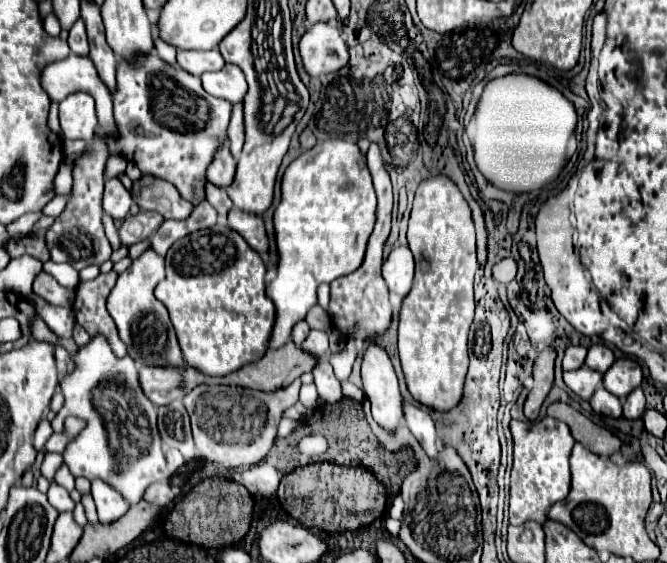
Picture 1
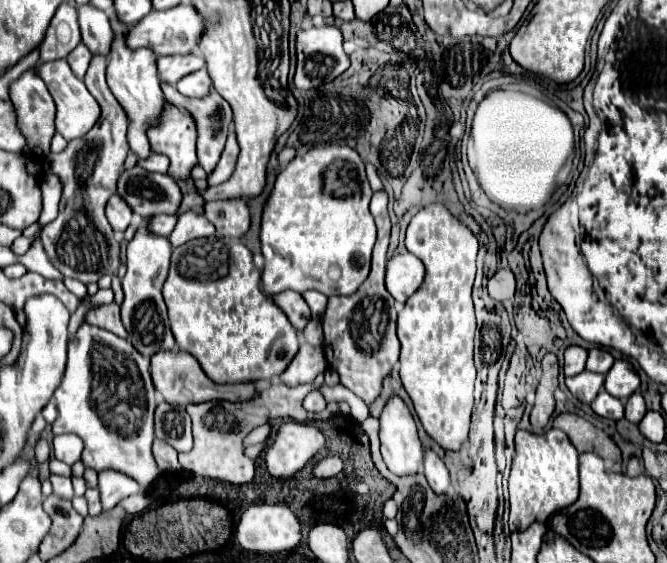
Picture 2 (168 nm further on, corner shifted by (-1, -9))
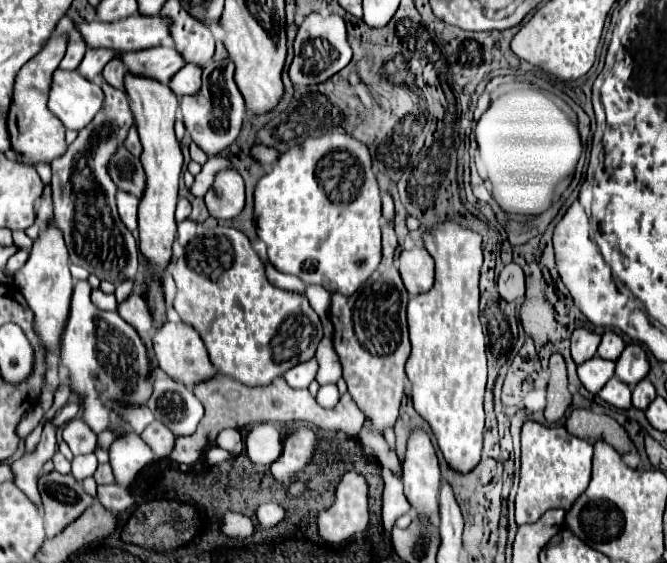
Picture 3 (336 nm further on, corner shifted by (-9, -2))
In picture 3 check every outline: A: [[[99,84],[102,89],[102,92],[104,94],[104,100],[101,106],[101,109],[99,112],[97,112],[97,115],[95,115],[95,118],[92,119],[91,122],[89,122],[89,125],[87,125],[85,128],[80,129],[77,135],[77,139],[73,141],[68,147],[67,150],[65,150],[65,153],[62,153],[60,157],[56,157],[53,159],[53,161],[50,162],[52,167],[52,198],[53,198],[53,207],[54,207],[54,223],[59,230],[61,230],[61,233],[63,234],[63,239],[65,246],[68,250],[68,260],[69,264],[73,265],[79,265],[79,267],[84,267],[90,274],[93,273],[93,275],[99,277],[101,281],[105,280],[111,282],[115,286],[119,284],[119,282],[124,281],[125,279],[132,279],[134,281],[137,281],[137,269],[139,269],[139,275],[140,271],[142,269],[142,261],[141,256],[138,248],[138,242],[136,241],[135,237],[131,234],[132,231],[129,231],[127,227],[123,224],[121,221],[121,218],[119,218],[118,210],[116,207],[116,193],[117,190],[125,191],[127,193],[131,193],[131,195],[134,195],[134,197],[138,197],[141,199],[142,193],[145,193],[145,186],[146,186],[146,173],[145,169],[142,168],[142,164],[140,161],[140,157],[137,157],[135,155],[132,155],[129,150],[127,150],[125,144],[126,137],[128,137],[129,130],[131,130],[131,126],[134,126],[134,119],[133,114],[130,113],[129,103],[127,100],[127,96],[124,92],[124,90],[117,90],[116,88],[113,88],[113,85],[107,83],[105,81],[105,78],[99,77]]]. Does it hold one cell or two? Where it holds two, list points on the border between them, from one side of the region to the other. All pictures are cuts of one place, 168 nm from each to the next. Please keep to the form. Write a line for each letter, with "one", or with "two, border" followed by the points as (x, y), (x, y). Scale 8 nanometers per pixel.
A: two, border (124, 146), (110, 158), (108, 163), (109, 176), (117, 189)

